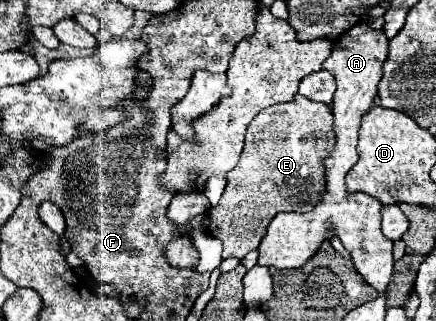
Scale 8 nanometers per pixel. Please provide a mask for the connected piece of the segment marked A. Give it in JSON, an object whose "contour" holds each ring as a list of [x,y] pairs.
{"contour":[[[362,21],[360,25],[354,25],[348,35],[340,37],[334,41],[334,49],[332,55],[322,63],[322,69],[330,71],[336,79],[336,93],[334,93],[334,103],[332,103],[332,113],[334,113],[334,133],[336,133],[336,143],[334,149],[330,151],[328,157],[324,157],[324,175],[326,175],[326,189],[320,197],[320,201],[316,203],[316,207],[308,213],[278,213],[268,227],[266,237],[262,239],[258,253],[258,265],[266,265],[266,267],[276,267],[276,269],[300,269],[310,257],[314,257],[320,249],[320,245],[332,237],[338,237],[342,241],[342,245],[346,247],[346,251],[352,255],[354,267],[356,271],[366,279],[366,283],[370,283],[376,291],[386,291],[386,287],[390,285],[392,273],[394,273],[394,259],[392,259],[392,241],[388,237],[384,237],[384,233],[380,231],[380,221],[382,221],[382,203],[376,197],[364,195],[364,193],[348,193],[346,191],[346,175],[348,171],[358,163],[358,131],[360,131],[360,121],[362,117],[374,107],[374,99],[378,97],[378,83],[382,79],[382,65],[388,57],[388,37],[382,31],[372,29],[366,21]]]}

